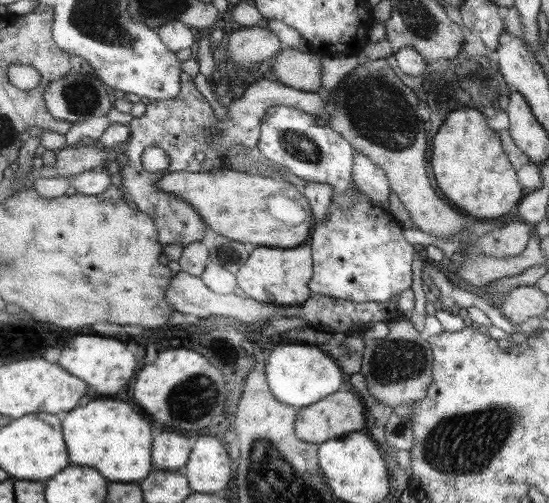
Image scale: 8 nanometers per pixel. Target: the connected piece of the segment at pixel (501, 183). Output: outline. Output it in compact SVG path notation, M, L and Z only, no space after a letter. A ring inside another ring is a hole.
M456 109L446 115L432 139L431 162L436 185L472 221L494 220L504 213L510 213L522 197L502 140L487 124L487 119L474 109Z

